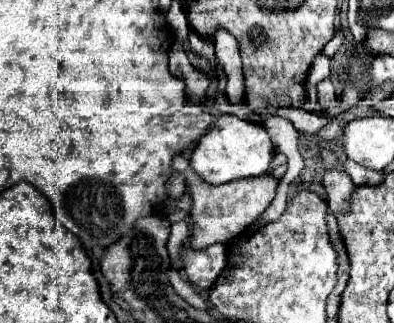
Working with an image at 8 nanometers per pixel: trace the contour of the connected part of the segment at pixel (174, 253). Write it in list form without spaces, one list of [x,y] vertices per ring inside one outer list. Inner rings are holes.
[[[174,222],[172,226],[170,226],[170,238],[168,238],[168,252],[170,252],[170,258],[172,258],[172,264],[174,264],[174,268],[176,270],[180,270],[182,268],[182,262],[180,262],[180,248],[182,248],[182,244],[186,242],[186,238],[188,238],[188,234],[190,234],[190,230],[188,230],[188,224],[186,222]]]

